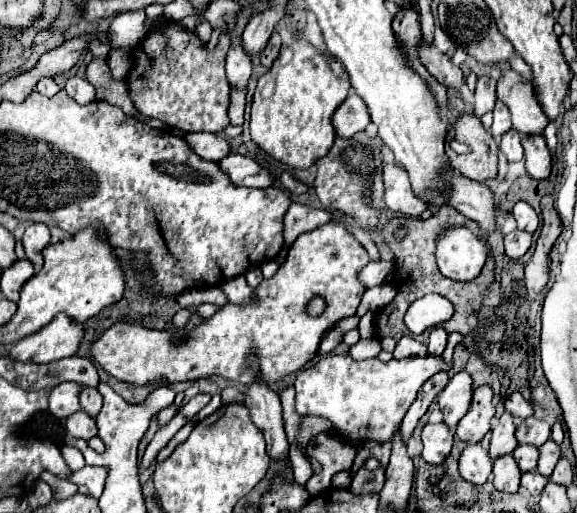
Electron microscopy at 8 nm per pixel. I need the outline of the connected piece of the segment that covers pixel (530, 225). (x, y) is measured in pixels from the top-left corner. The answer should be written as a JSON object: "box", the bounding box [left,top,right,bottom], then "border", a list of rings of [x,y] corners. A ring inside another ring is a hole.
{"box":[512,201,538,233],"border":[[[518,201],[514,205],[512,213],[514,213],[516,221],[518,221],[518,229],[524,229],[528,233],[534,233],[538,229],[538,215],[526,201]]]}

